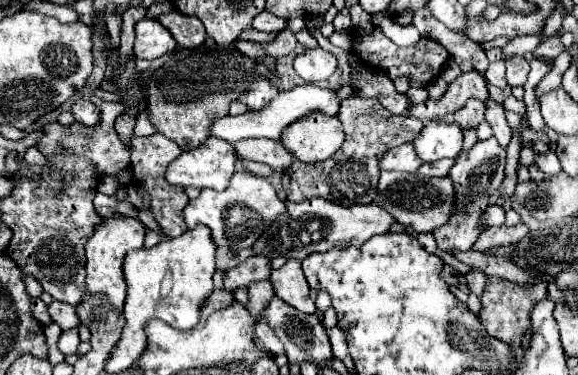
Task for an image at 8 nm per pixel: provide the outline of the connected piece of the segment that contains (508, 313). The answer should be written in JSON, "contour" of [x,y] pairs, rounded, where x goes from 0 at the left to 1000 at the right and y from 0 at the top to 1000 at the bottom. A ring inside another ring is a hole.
{"contour":[[[844,739],[837,787],[830,797],[834,803],[830,856],[841,872],[848,899],[858,899],[858,904],[879,915],[886,941],[891,941],[893,955],[898,957],[908,933],[901,923],[903,899],[917,877],[917,829],[927,813],[927,803],[934,803],[938,792],[945,792],[945,755],[938,755],[938,749],[924,765],[900,765],[875,744],[865,744],[865,739]]]}

